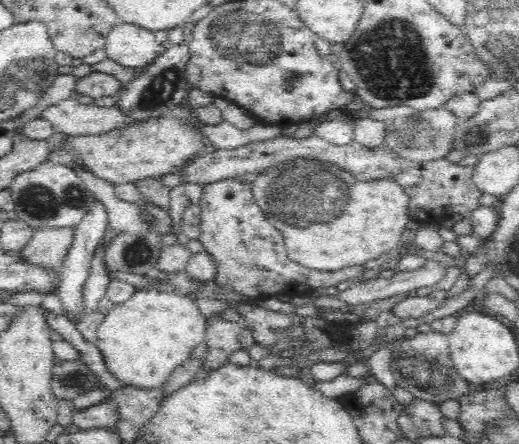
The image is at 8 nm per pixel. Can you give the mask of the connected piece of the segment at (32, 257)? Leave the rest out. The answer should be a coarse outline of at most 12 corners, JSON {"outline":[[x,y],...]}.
{"outline":[[74,225],[37,226],[21,256],[58,265],[74,242]]}

